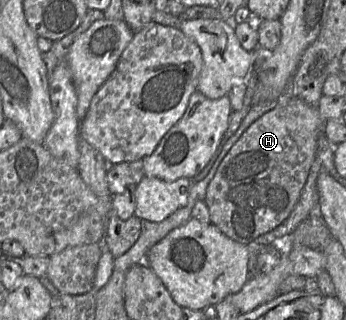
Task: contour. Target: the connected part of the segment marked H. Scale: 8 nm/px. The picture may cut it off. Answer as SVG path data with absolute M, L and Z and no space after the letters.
M297 96L284 97L272 110L253 122L223 158L207 187L205 202L211 224L232 240L249 245L285 221L306 183L324 123L318 106L308 104Z

